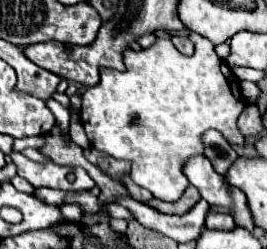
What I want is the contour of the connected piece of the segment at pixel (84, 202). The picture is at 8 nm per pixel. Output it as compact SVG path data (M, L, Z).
M83 191L81 195L75 195L75 197L65 197L63 203L75 203L75 205L79 205L81 211L83 211L83 215L95 215L99 211L97 197L93 197L87 191Z

